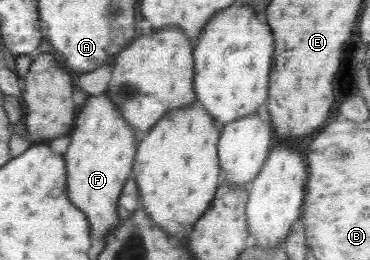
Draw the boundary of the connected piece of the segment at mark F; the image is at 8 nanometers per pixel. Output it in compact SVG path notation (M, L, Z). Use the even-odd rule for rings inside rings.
M106 93L100 97L91 96L85 105L78 108L71 142L63 154L67 171L67 197L85 213L89 233L95 235L97 241L105 241L105 237L123 221L117 216L117 203L123 185L133 171L133 158L139 141L138 132L127 125L111 100Z

